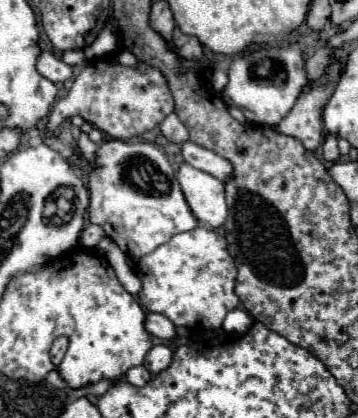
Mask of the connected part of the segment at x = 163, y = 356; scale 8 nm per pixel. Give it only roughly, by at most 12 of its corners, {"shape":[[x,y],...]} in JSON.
{"shape":[[166,345],[148,351],[144,367],[158,375],[172,363],[172,351]]}

